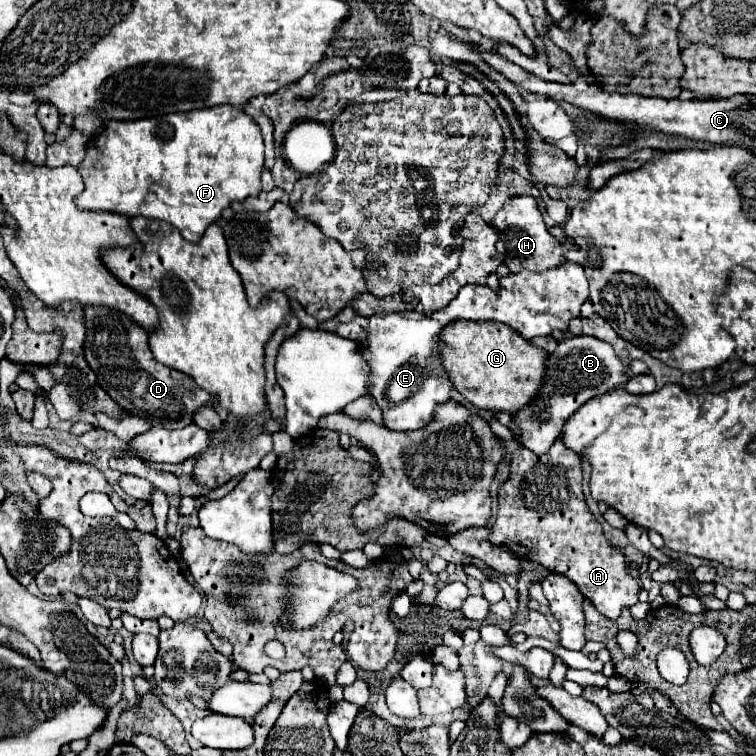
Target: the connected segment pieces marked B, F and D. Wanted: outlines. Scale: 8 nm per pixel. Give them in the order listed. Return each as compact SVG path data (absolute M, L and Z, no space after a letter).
M585 334L565 338L557 344L555 352L547 356L543 384L535 398L527 406L511 414L509 430L523 448L541 456L559 438L565 420L577 408L581 408L593 396L603 396L605 392L623 386L625 382L629 382L629 376L629 368L615 356L615 350L609 342Z
M223 104L223 106L215 106L215 108L203 108L203 110L191 110L191 112L175 112L175 114L163 114L163 116L155 116L155 118L141 118L141 120L111 120L105 130L89 140L87 144L87 154L85 160L77 166L79 174L83 176L85 182L85 190L75 198L77 206L81 206L83 210L107 210L107 212L117 212L123 216L153 216L157 220L165 220L169 224L173 224L175 228L179 228L181 236L189 242L199 242L205 228L215 222L221 216L221 210L227 208L233 198L237 200L245 200L249 196L257 196L261 192L261 170L263 170L263 138L261 138L261 130L257 126L257 122L247 116L241 108Z
M85 306L87 336L83 352L89 368L97 374L99 386L127 412L147 420L153 426L165 426L169 430L185 428L193 422L193 410L197 406L215 402L215 394L201 390L193 378L179 370L171 370L159 364L149 348L149 334L127 314L107 306Z

